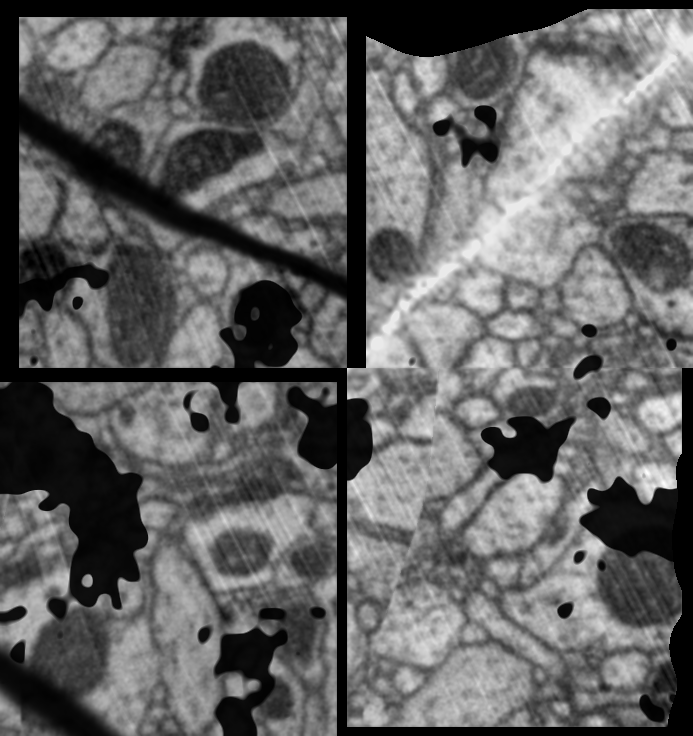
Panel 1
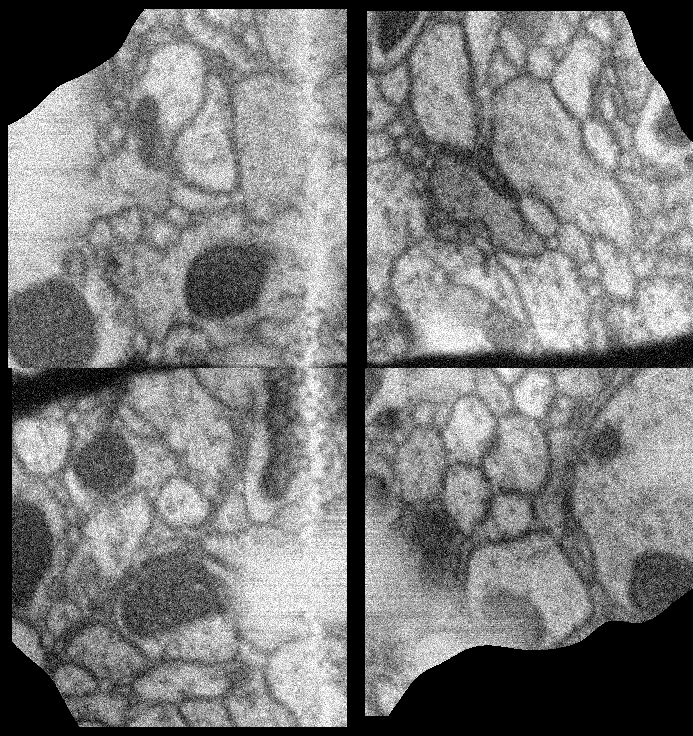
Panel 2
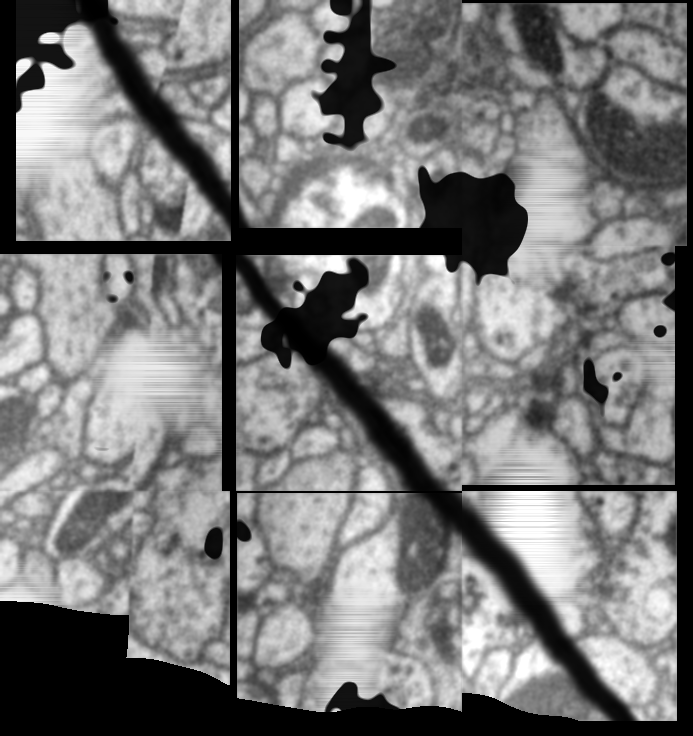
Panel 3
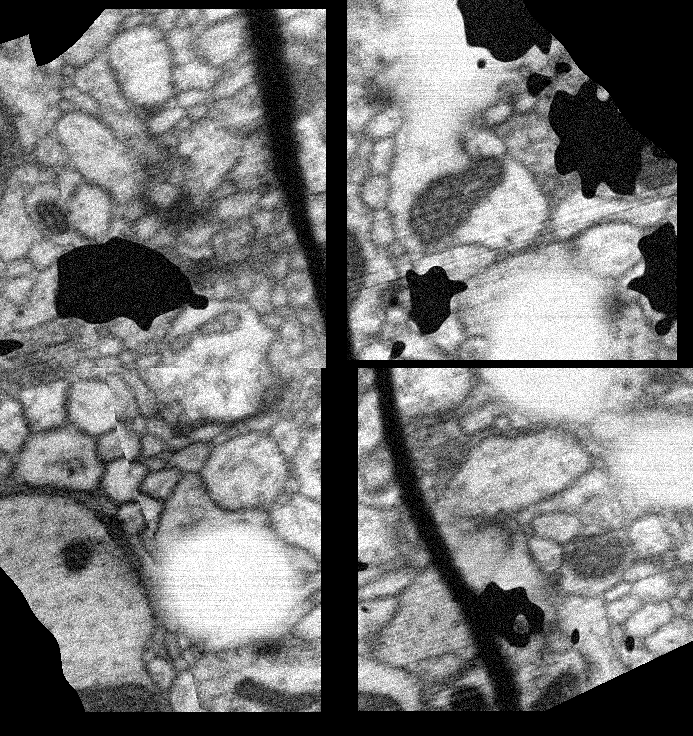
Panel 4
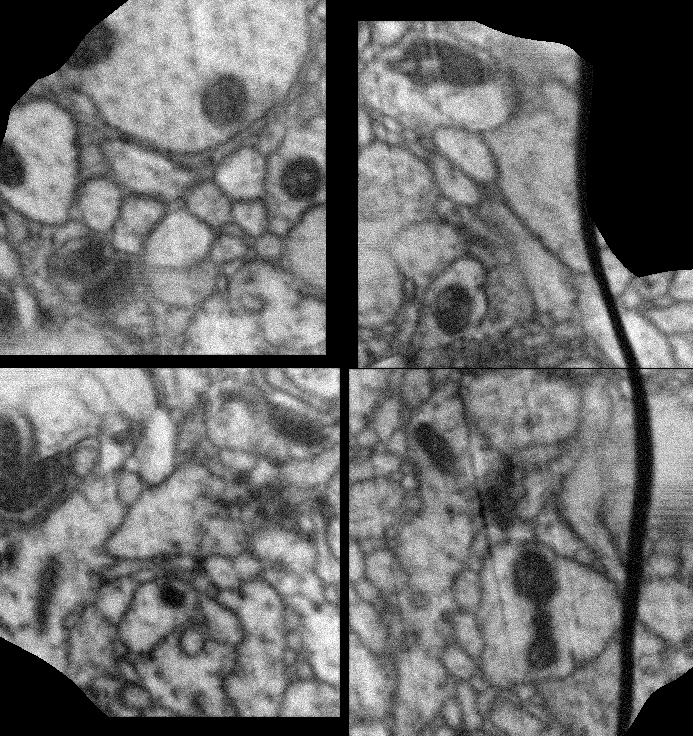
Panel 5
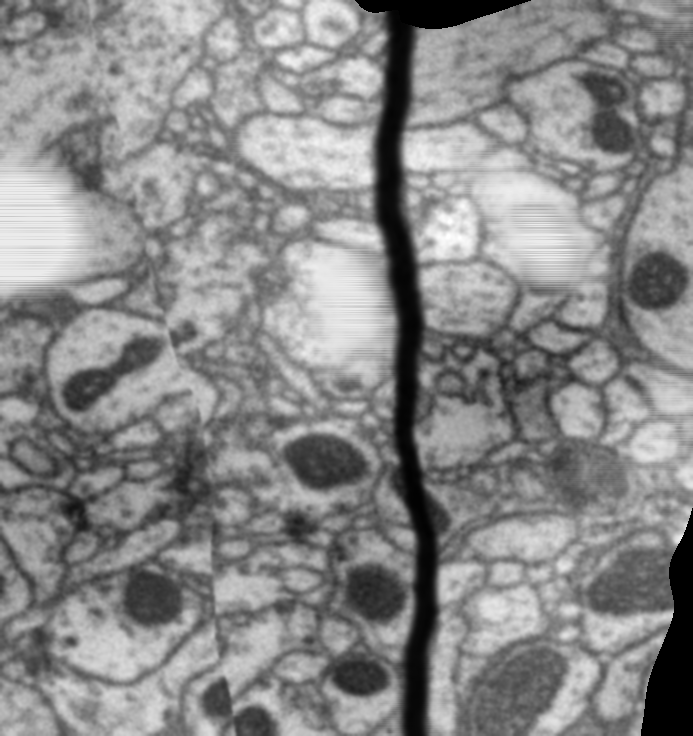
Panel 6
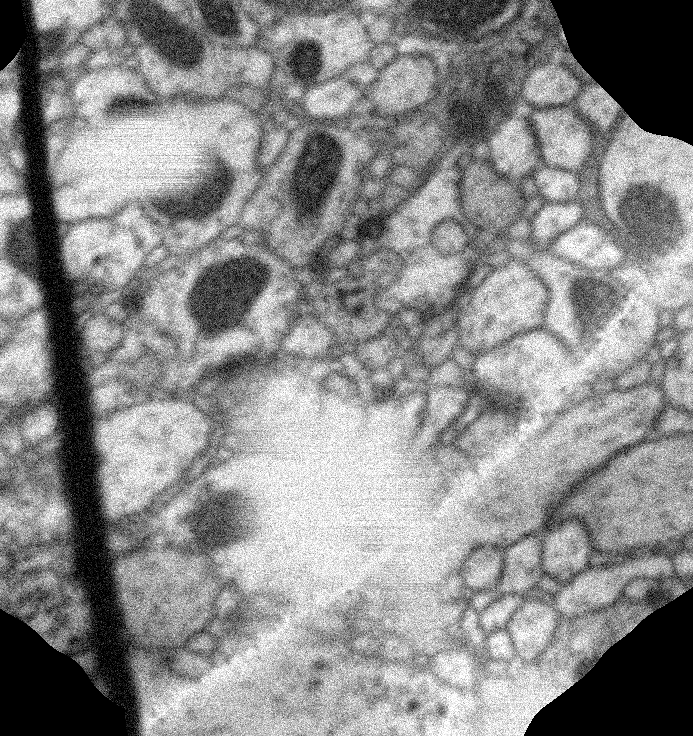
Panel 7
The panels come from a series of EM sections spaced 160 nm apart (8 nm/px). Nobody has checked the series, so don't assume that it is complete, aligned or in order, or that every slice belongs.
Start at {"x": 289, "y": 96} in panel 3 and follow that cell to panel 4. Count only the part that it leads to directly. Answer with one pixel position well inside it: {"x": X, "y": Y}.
{"x": 98, "y": 407}

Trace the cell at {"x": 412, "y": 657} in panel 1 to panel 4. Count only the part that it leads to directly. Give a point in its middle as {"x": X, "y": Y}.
{"x": 406, "y": 377}

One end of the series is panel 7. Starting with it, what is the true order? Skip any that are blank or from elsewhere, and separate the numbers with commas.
7, 6, 5, 4, 3, 2, 1

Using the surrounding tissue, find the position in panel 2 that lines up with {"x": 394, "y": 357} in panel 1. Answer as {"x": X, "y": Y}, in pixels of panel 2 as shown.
{"x": 509, "y": 493}

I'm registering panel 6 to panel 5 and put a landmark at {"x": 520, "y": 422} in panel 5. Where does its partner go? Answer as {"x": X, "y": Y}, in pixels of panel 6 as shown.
{"x": 286, "y": 301}

